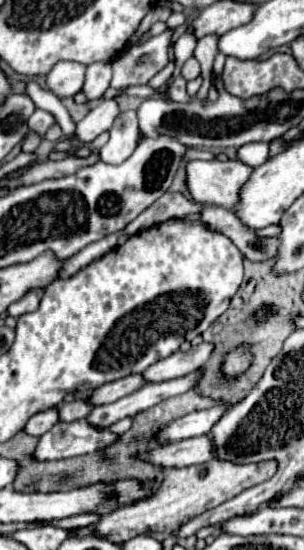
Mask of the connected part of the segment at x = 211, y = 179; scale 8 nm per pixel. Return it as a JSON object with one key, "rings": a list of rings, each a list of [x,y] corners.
{"rings":[[[191,160],[187,164],[187,186],[195,202],[217,204],[233,210],[237,206],[237,192],[241,184],[253,174],[253,166],[247,166],[237,160]]]}

